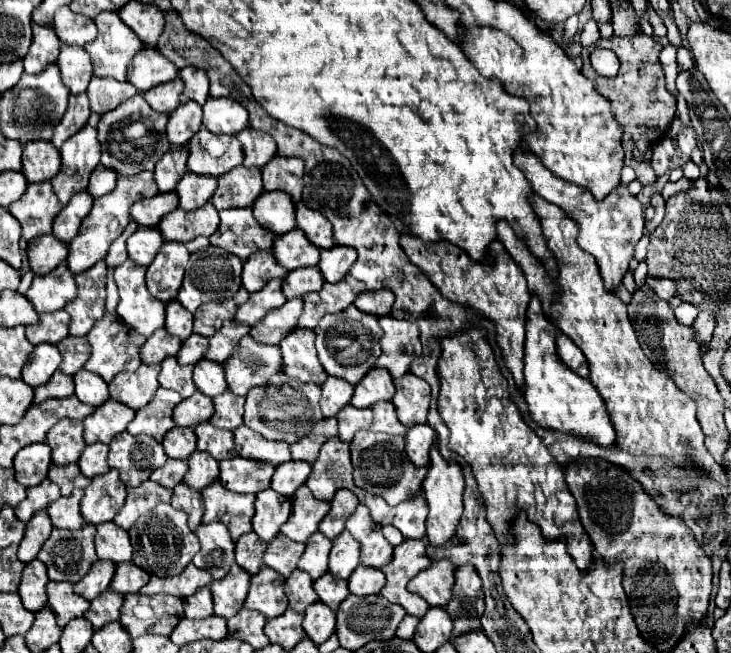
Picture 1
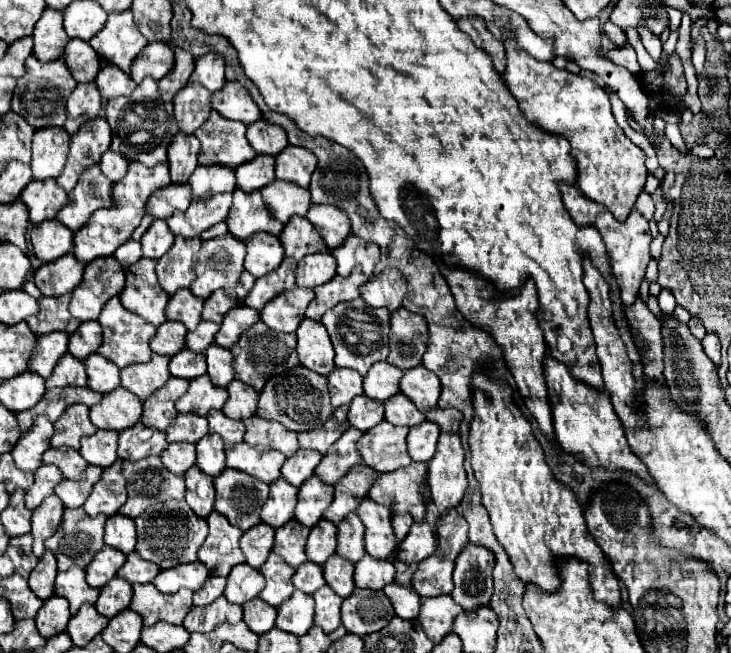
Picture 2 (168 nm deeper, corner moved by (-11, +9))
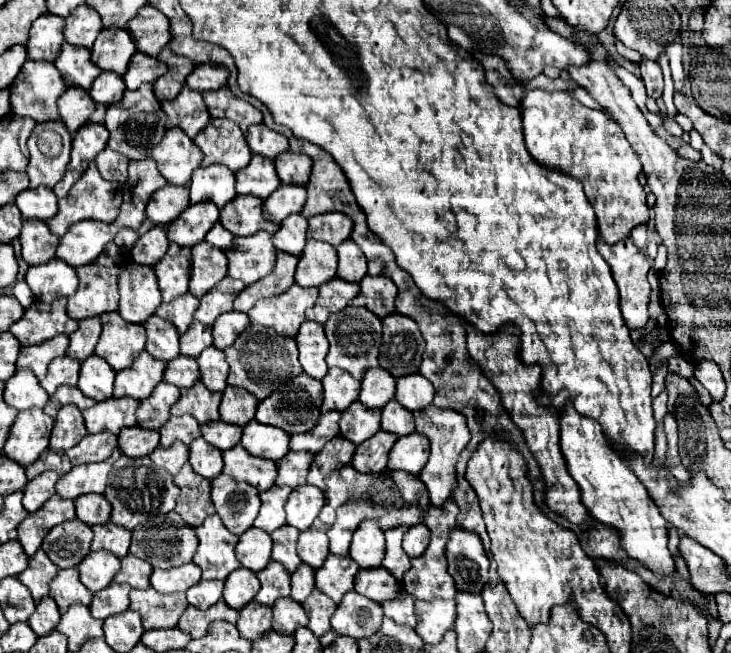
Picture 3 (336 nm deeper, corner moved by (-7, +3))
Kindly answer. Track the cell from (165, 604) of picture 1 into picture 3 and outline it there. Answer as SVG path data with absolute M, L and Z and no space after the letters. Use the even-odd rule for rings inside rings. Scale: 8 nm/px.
M153 588L131 590L131 610L139 612L145 630L153 628L175 628L179 616L189 606L183 592L159 594Z

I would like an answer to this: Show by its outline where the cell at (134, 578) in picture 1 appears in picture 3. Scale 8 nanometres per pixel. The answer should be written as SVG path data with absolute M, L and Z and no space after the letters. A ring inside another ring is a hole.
M129 554L121 560L121 570L115 576L115 582L123 582L123 584L129 584L131 588L147 590L151 586L149 584L151 572L153 572L153 568L147 562L143 562L141 558L135 558L133 554Z

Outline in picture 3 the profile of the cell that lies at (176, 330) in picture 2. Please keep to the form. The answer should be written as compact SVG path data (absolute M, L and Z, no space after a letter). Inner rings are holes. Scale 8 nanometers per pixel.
M151 316L147 322L143 322L145 330L147 330L147 346L145 350L163 362L175 360L181 352L179 352L179 334L175 330L175 326L159 316Z

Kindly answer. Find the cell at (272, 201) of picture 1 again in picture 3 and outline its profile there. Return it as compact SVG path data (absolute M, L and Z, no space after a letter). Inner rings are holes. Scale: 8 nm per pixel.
M279 186L269 198L263 200L263 216L275 224L281 224L291 214L301 214L307 200L303 186Z

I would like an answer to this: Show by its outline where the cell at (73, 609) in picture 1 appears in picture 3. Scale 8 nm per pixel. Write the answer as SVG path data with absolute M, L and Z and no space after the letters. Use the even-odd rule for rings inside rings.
M67 568L67 570L59 570L59 574L53 578L49 596L57 602L61 614L65 614L67 608L75 602L89 606L93 592L81 584L77 568Z

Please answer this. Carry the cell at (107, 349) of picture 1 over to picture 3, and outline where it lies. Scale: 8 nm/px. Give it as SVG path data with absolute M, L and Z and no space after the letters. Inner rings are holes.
M117 312L101 314L103 332L95 354L101 356L113 370L129 368L145 348L145 330L141 324L125 322Z

